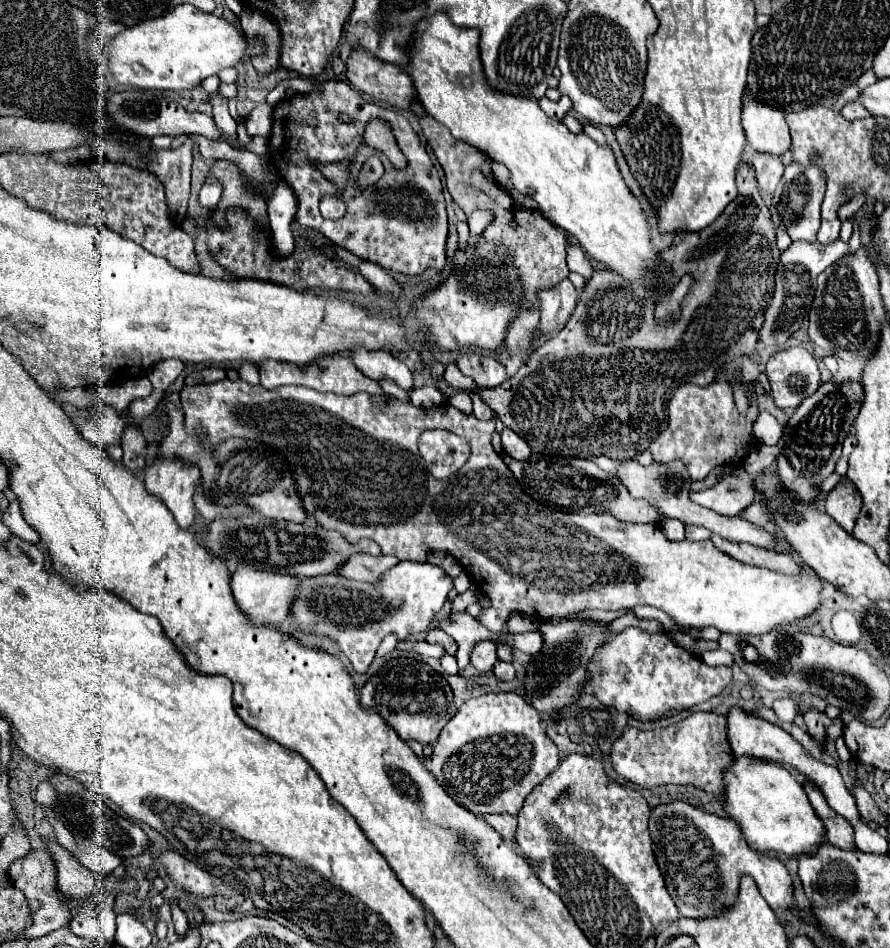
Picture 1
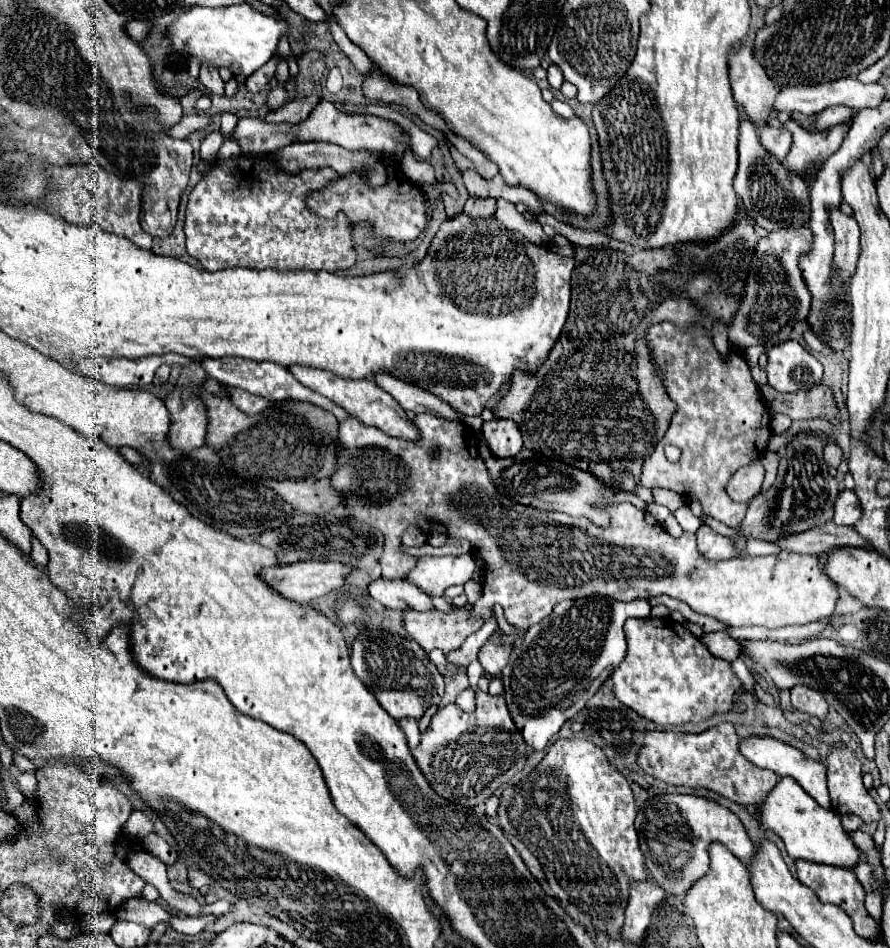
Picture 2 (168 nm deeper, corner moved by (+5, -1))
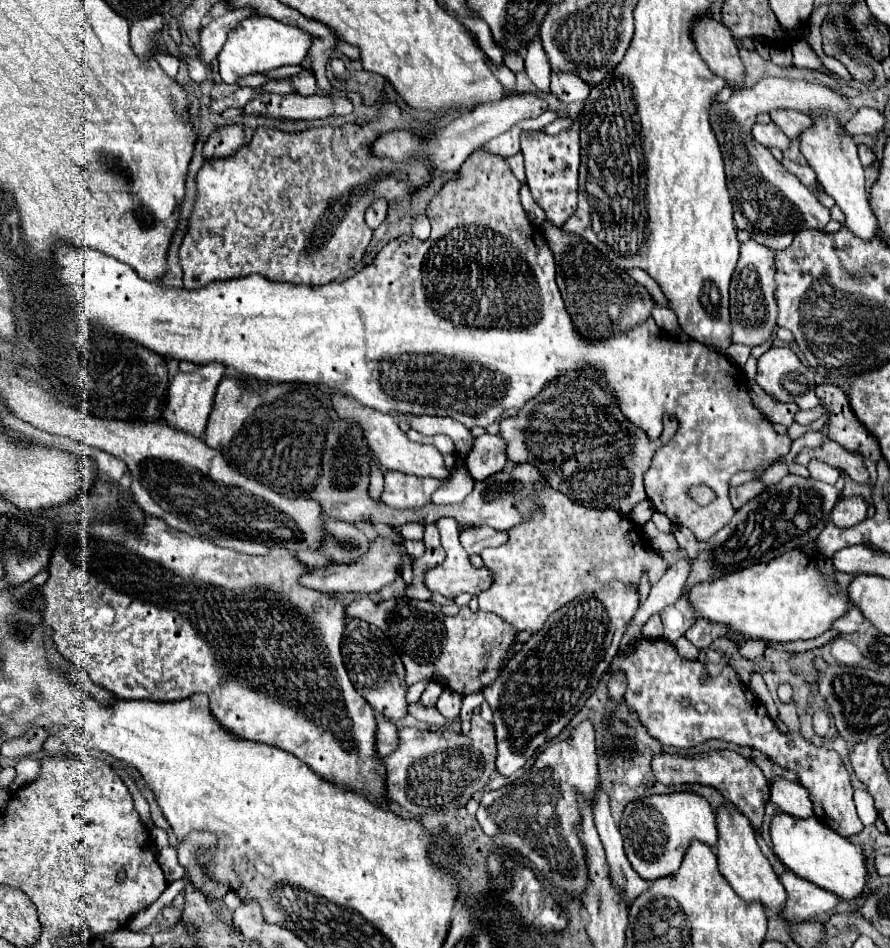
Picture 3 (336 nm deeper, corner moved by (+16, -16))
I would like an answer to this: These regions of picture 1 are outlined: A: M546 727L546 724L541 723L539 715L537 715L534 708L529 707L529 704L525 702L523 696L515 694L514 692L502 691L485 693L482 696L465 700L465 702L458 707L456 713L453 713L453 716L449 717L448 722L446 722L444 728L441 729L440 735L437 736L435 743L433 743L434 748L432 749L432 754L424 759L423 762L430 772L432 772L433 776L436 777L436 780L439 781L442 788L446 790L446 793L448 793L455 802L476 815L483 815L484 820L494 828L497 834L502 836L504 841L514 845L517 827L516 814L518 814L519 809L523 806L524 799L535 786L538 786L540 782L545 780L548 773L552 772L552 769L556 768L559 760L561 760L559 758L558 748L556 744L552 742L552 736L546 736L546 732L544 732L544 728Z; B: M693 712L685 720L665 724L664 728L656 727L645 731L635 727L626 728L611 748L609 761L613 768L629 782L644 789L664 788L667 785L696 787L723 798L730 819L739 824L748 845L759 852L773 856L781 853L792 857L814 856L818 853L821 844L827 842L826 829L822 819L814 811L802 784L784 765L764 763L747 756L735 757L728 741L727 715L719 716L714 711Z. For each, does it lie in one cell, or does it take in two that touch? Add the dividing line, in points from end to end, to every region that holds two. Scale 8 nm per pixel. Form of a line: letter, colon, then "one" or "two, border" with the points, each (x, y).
A: two, border (483, 815), (485, 813), (506, 811), (515, 816)
B: two, border (735, 757), (723, 772), (723, 798)

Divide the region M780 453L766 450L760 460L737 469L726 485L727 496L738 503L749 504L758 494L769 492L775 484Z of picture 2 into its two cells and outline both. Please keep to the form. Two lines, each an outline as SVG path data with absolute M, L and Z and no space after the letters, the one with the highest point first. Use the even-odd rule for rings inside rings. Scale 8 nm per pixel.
M766 450L766 453L761 455L760 463L764 467L765 475L760 494L769 492L772 485L775 484L779 461L780 453L778 452L774 453L773 451Z
M760 460L737 469L726 485L727 496L738 503L749 504L761 492L765 470Z

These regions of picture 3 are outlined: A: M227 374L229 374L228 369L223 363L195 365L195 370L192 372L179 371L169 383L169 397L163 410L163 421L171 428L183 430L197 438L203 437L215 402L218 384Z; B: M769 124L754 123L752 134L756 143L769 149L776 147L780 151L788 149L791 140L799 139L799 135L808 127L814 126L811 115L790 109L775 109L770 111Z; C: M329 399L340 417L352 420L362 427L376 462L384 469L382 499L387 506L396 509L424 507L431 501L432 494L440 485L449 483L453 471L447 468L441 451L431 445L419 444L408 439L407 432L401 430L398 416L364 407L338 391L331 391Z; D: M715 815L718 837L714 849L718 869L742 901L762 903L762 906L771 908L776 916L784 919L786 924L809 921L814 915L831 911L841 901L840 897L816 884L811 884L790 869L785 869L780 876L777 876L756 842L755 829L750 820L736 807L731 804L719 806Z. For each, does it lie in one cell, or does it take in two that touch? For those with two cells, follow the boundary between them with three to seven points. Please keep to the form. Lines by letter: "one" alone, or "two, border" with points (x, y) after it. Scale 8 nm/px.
A: one
B: two, border (772, 122), (782, 131), (791, 139)
C: two, border (384, 471), (391, 469), (419, 477), (433, 477), (440, 480), (447, 478), (449, 480)
D: two, border (778, 876), (777, 878), (784, 888), (786, 896), (780, 910), (780, 915)

